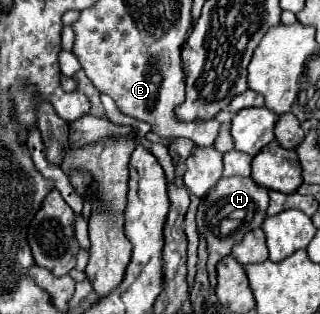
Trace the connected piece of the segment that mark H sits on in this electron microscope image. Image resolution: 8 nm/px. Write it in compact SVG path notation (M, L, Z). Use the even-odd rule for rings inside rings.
M223 177L215 189L211 189L211 193L207 193L207 197L201 199L201 205L197 209L197 229L199 233L203 233L203 237L207 239L207 251L209 251L209 261L207 261L207 269L209 269L209 281L211 287L215 287L217 283L217 261L221 261L223 257L231 255L231 249L235 243L239 243L243 239L245 233L261 227L261 223L265 221L265 211L269 205L269 189L263 189L259 185L255 185L255 181L251 181L251 177ZM229 219L235 221L237 227L231 233L223 233L221 231L221 223Z

